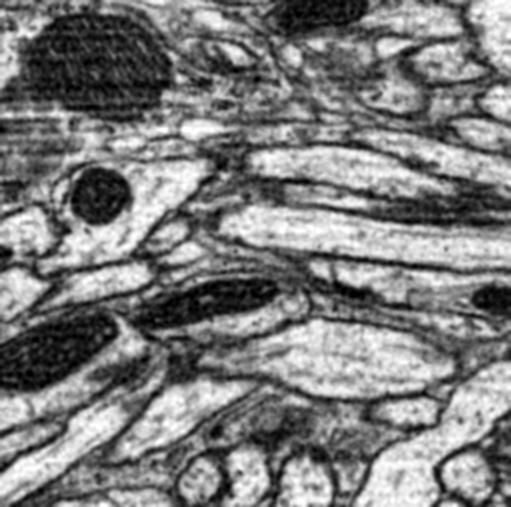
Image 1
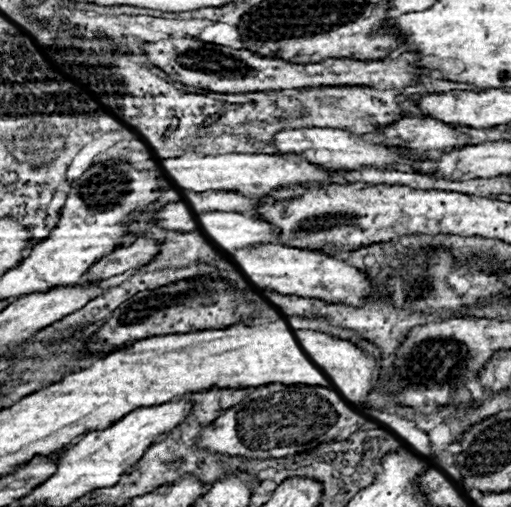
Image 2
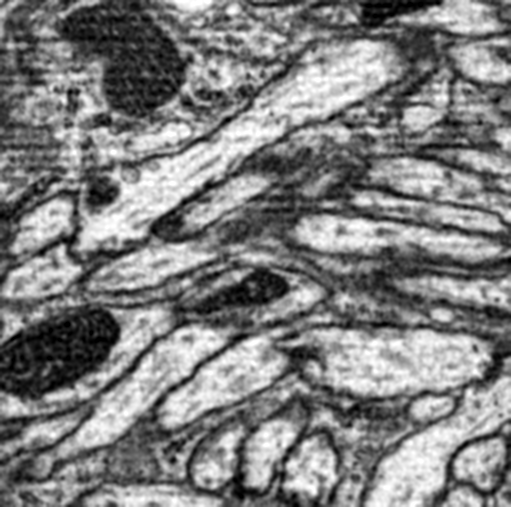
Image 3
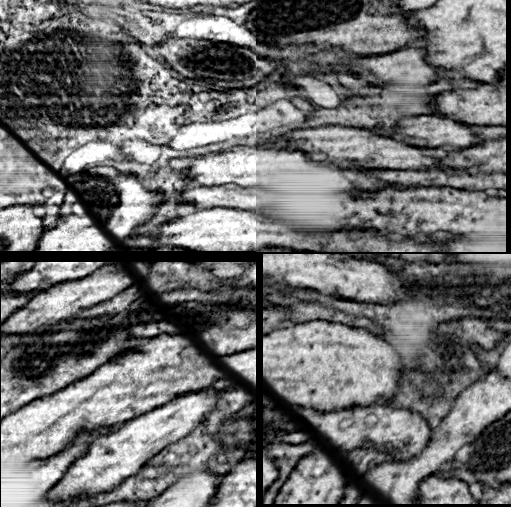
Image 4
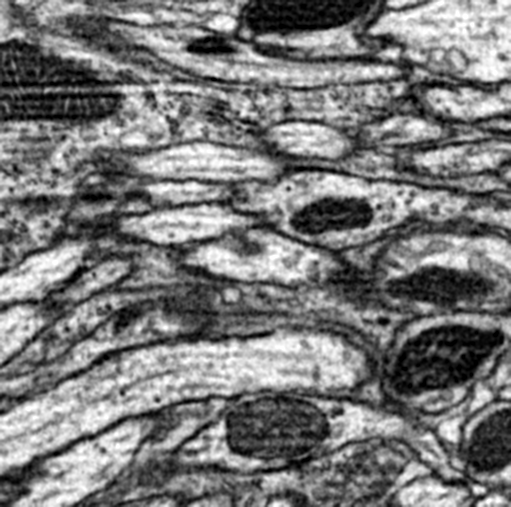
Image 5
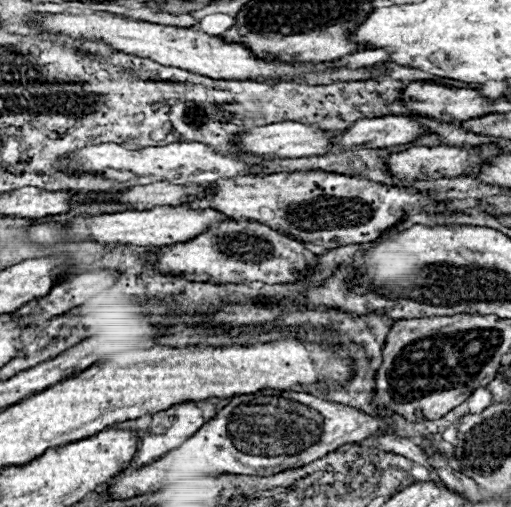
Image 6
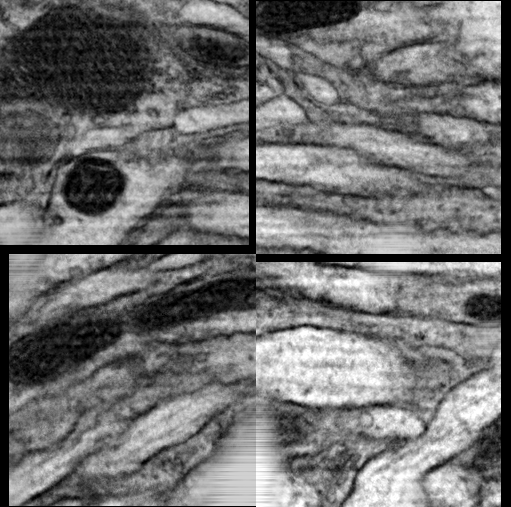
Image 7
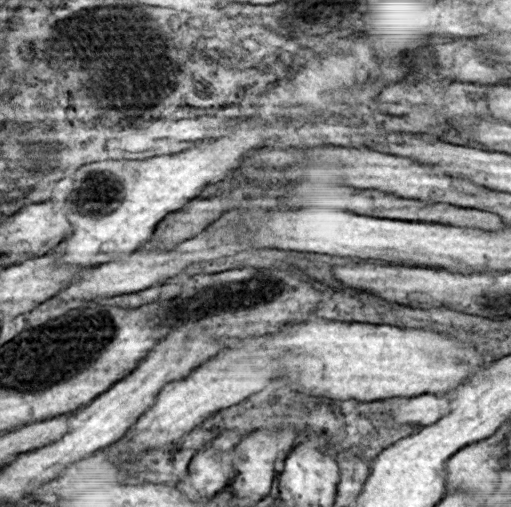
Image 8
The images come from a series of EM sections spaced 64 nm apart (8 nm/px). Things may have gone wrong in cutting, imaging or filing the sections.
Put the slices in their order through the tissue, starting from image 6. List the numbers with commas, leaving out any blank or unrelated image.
6, 5, 2, 4, 7, 1, 8, 3

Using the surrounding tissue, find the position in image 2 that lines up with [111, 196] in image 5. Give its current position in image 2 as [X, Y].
[117, 190]

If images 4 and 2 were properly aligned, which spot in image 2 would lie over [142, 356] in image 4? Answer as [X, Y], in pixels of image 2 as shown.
[136, 355]

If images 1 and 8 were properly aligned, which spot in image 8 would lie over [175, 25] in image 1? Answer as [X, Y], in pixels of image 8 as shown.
[175, 25]

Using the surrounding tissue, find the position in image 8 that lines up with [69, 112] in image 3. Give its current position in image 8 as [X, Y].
[69, 112]

